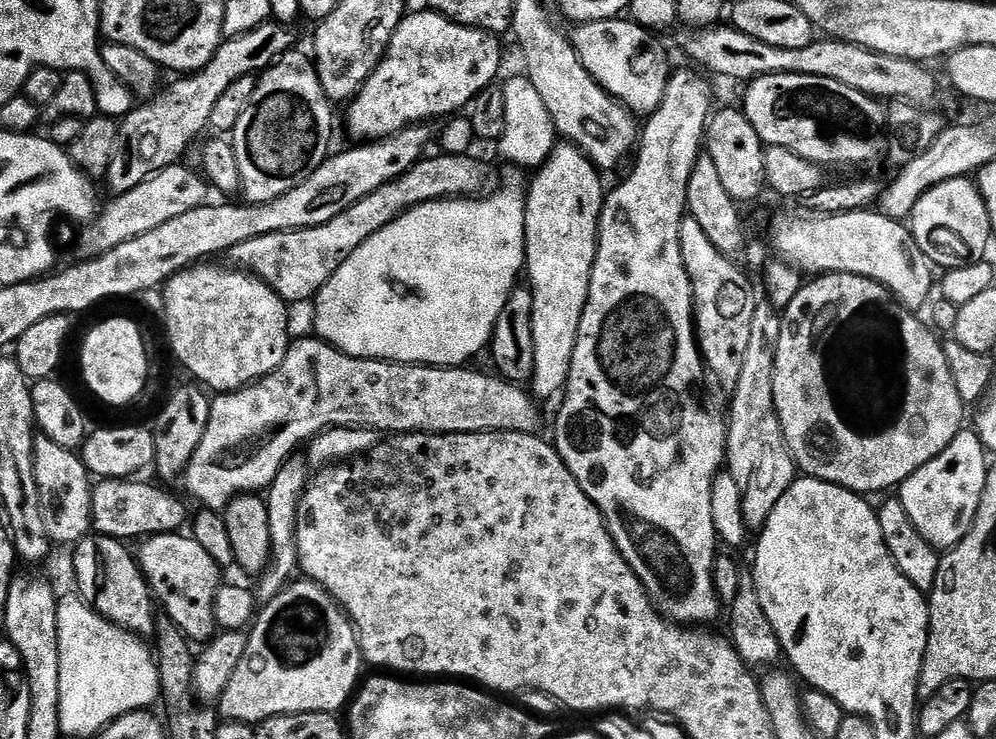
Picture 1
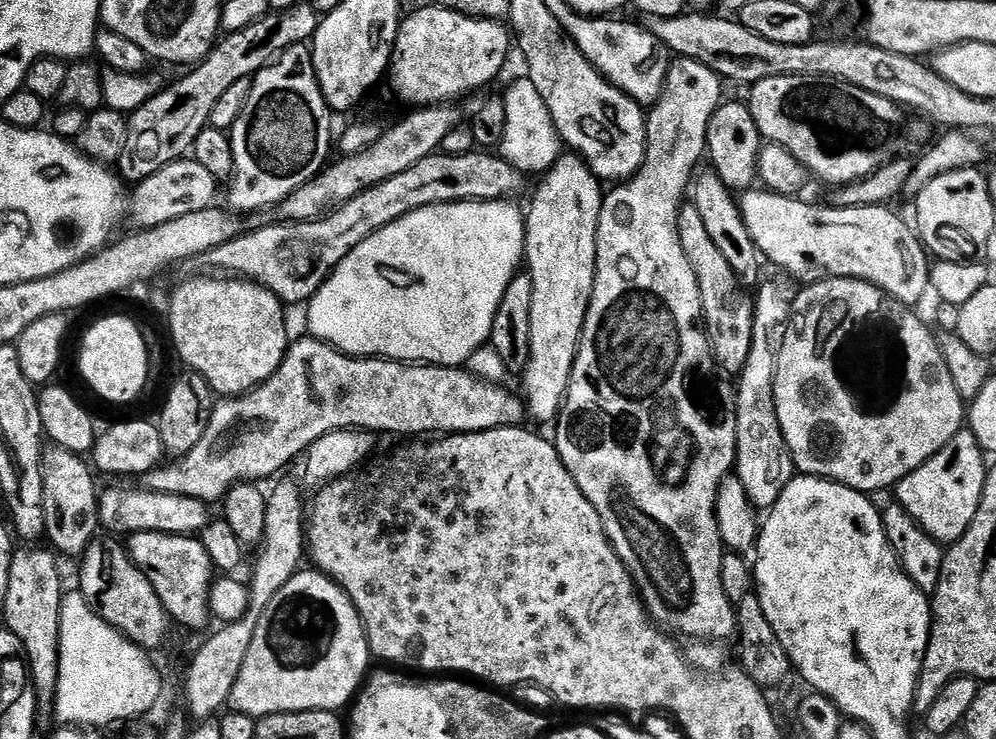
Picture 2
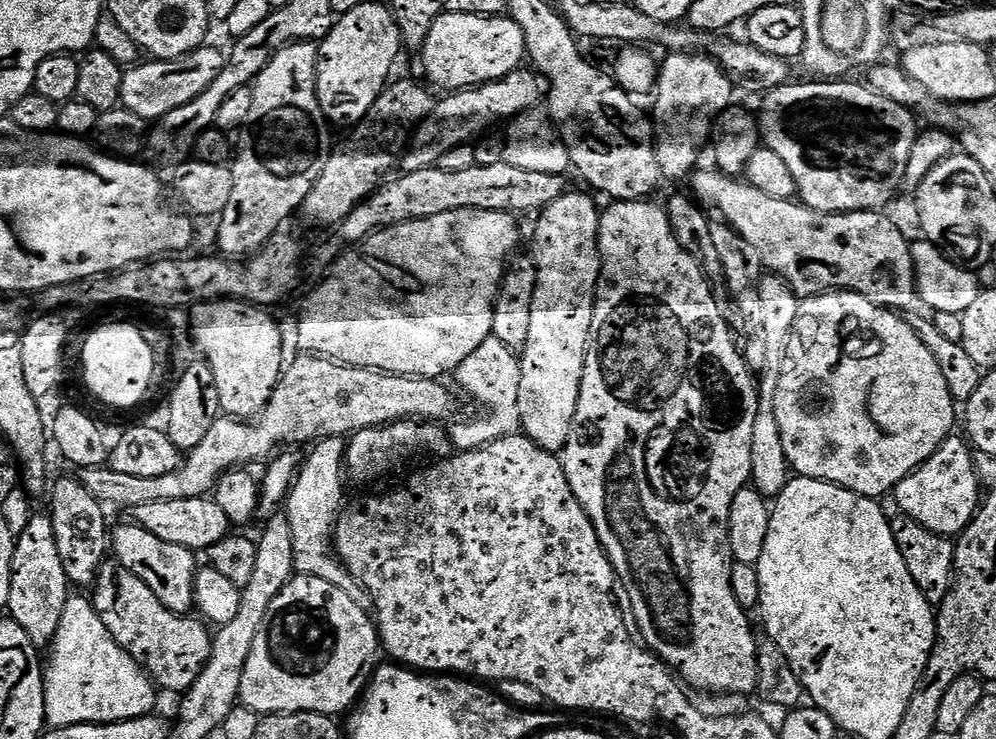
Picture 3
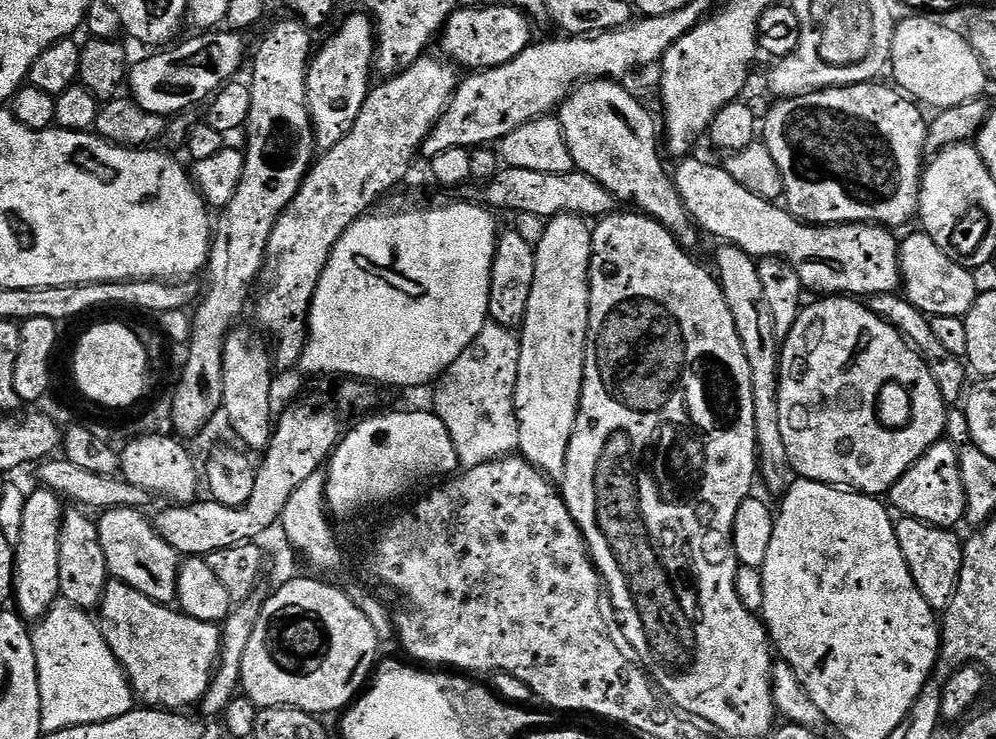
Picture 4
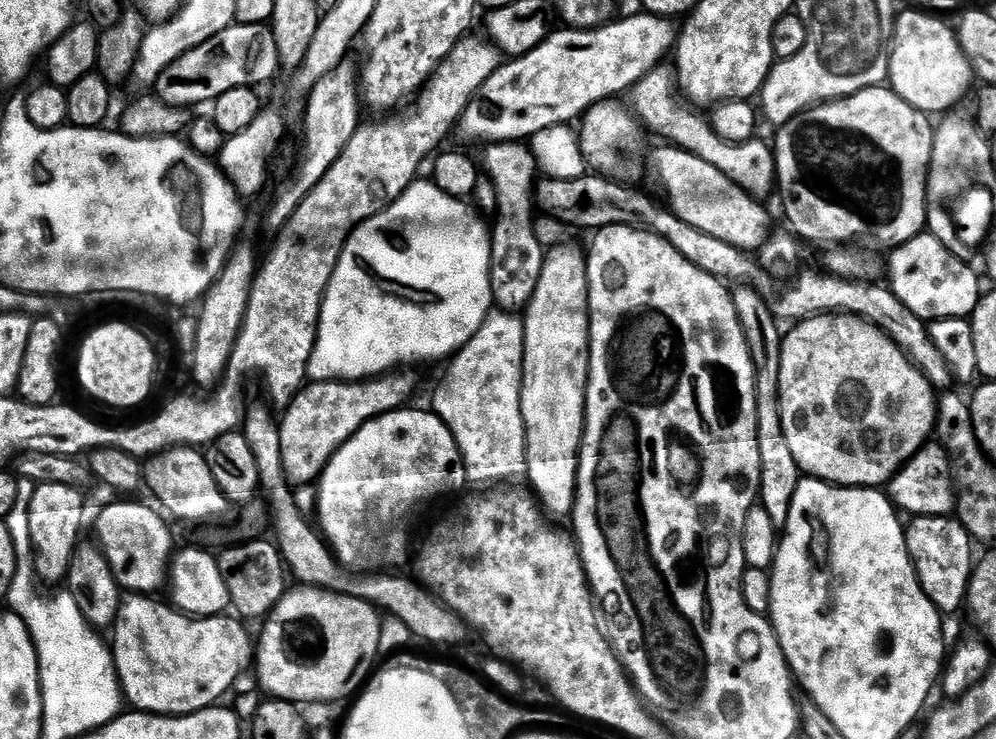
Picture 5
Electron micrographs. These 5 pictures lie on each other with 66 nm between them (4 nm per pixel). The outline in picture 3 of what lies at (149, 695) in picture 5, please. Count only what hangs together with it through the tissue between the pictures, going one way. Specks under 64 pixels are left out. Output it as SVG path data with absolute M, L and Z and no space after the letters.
M115 558L105 559L101 564L96 583L90 588L90 599L98 618L102 618L102 626L151 676L157 689L183 694L194 686L210 658L213 638L213 633L199 619L191 620L191 615L171 612L162 606L154 590Z

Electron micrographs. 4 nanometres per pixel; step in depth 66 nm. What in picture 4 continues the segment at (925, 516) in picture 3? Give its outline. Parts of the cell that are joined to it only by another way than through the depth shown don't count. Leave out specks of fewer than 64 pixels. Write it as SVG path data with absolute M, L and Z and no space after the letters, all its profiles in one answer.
M941 438L898 482L890 493L891 507L897 508L897 513L933 524L939 528L957 527L959 520L965 519L966 490L962 484L962 470L960 469L960 454L957 445L947 438Z

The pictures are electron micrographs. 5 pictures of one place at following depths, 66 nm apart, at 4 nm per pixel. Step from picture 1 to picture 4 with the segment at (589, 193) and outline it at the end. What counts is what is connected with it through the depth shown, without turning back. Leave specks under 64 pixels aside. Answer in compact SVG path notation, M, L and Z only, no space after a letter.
M562 214L553 216L547 221L544 233L540 236L540 241L535 241L536 249L536 269L534 270L534 290L530 290L530 306L526 306L526 318L519 329L520 337L520 357L518 358L518 382L516 383L516 397L514 406L516 407L516 421L520 429L518 430L518 442L520 443L518 452L525 460L536 465L545 476L553 481L560 482L564 479L566 470L566 454L570 446L570 438L574 434L574 422L578 418L580 409L580 395L584 385L584 358L588 351L588 319L590 318L590 282L588 275L592 272L592 230L593 225L585 217L574 214Z

